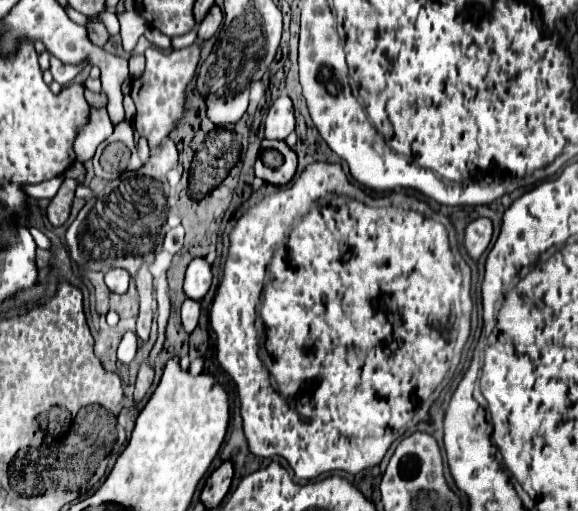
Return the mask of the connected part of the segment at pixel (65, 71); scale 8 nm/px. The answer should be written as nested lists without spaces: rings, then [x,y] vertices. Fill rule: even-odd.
[[[50,56],[50,72],[54,76],[54,80],[60,84],[60,86],[68,86],[74,76],[82,70],[82,66],[68,66],[68,64],[62,64],[60,60],[56,60],[54,56]]]

